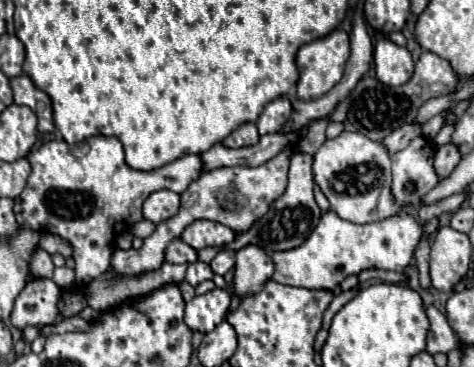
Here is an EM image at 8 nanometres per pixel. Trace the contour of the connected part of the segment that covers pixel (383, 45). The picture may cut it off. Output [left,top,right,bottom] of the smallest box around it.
[374,39,414,87]

